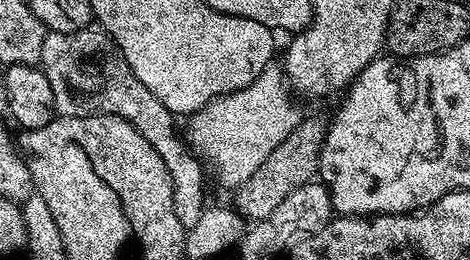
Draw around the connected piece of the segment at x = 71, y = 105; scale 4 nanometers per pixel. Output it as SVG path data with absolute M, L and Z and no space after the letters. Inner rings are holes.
M89 25L74 33L48 31L42 41L39 66L50 81L50 89L54 89L57 116L66 119L87 115L122 117L134 125L134 129L138 129L138 133L142 133L150 145L154 145L172 178L174 213L178 213L178 221L182 221L185 229L196 225L206 208L201 160L182 137L180 140L176 133L177 120L172 112L162 105L162 101L158 101L158 97L154 97L154 93L150 93L150 89L146 89L146 85L142 85L142 81L138 81L138 77L134 77L116 42L96 25Z

